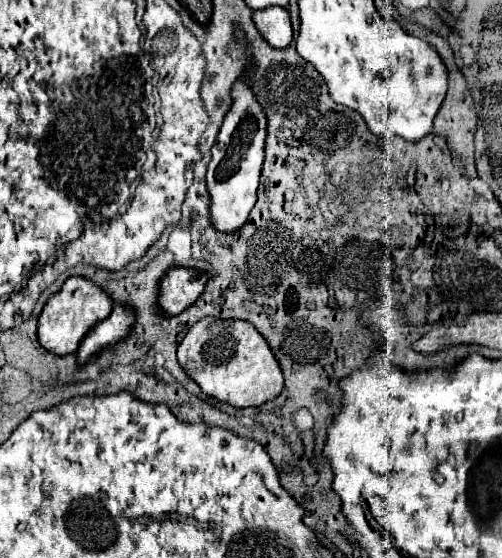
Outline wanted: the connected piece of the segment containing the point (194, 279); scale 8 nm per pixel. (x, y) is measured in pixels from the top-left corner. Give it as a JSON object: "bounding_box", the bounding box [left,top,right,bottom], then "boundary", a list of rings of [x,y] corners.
{"bounding_box":[160,267,210,315],"boundary":[[[172,267],[160,283],[160,309],[164,315],[182,313],[186,307],[196,303],[210,275],[198,269]]]}

